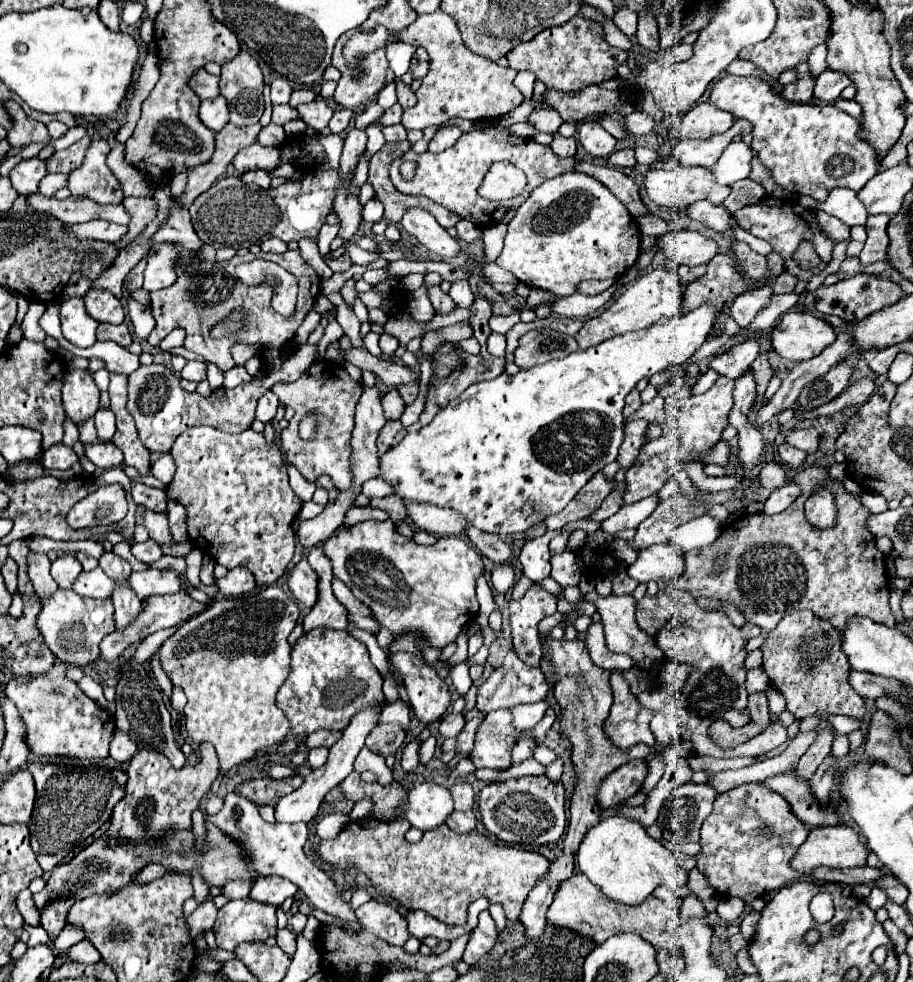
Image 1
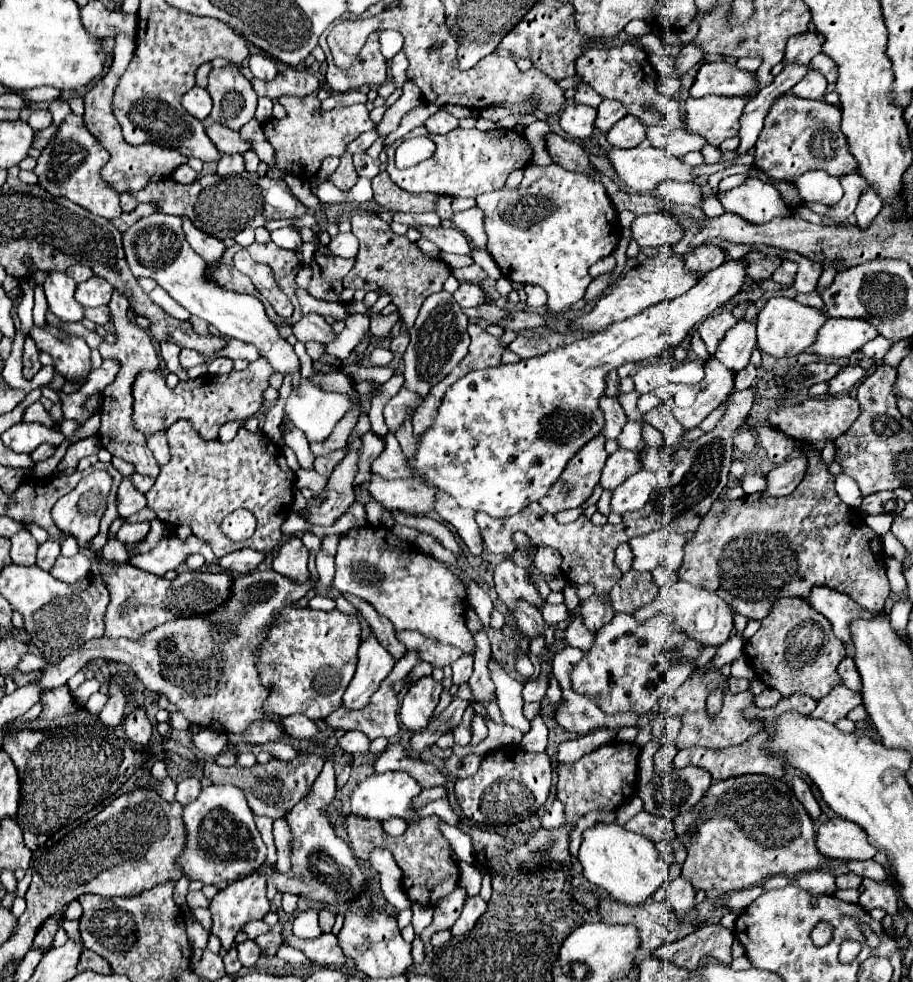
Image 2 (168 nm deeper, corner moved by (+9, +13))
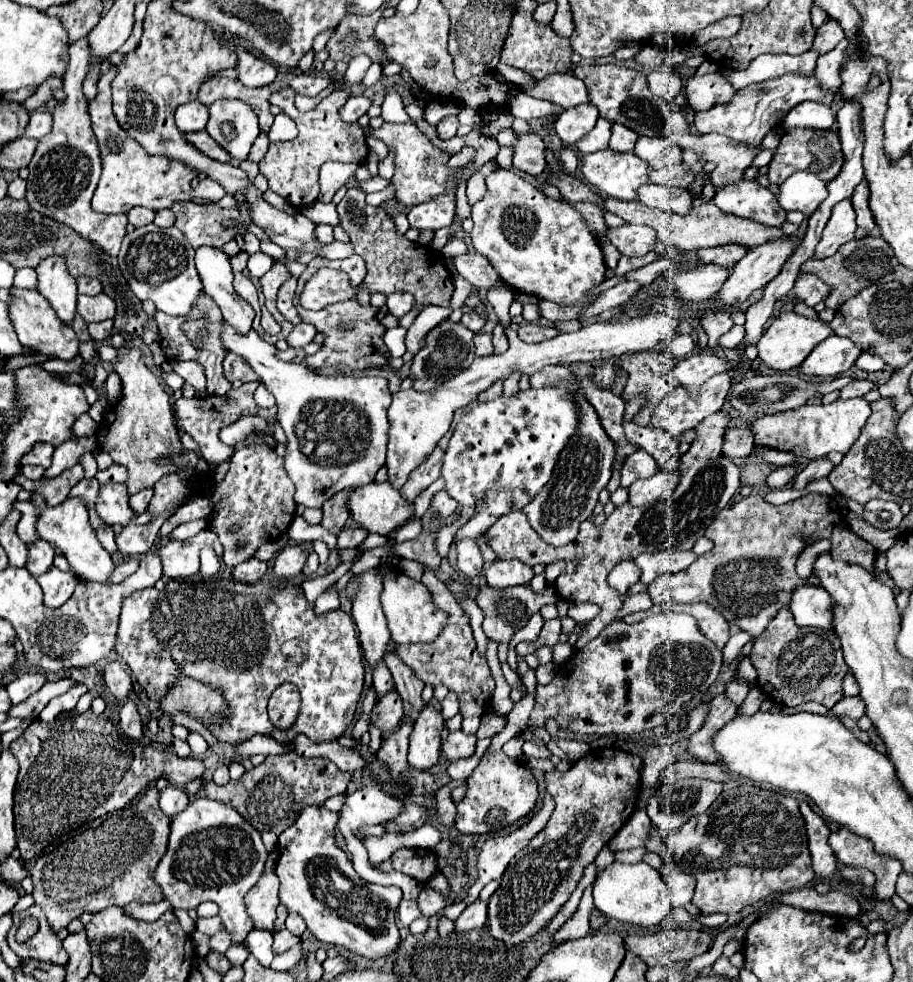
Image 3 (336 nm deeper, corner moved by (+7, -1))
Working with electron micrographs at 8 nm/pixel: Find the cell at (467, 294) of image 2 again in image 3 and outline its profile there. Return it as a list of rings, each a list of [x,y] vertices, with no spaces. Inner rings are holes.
[[[471,311],[471,313],[465,313],[463,317],[461,317],[461,323],[467,327],[467,329],[471,329],[473,333],[479,333],[479,329],[485,325],[485,321],[479,317],[479,313],[475,313],[475,311]]]

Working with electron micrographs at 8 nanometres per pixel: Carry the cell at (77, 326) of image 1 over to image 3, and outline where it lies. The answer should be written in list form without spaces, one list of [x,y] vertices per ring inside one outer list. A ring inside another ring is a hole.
[[[59,255],[43,259],[37,267],[39,277],[39,293],[49,299],[57,317],[69,325],[77,315],[77,283],[67,273],[67,267]]]

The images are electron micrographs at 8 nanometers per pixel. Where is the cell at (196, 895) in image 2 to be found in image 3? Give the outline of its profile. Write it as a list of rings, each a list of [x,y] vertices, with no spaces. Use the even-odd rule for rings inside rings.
[[[217,915],[209,917],[209,919],[203,919],[203,917],[197,919],[197,931],[201,931],[201,933],[207,933],[207,935],[212,936],[217,931],[221,931],[221,929],[223,929],[223,921]]]

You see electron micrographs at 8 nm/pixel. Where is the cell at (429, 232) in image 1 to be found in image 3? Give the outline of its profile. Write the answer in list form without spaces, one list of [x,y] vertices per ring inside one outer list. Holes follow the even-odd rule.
[[[469,251],[465,255],[457,255],[457,257],[451,259],[451,263],[459,271],[459,275],[463,279],[467,279],[477,289],[481,289],[481,287],[489,289],[491,285],[501,281],[499,275],[495,275],[495,269],[477,251]]]

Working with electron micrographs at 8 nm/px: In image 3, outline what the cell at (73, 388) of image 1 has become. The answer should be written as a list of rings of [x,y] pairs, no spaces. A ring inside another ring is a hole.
[[[11,287],[11,297],[13,297],[13,303],[9,305],[9,317],[13,321],[13,327],[21,345],[31,347],[35,353],[47,355],[51,359],[73,361],[79,355],[79,345],[81,345],[79,337],[69,325],[59,323],[55,311],[49,307],[47,299],[43,299],[39,291],[25,291],[25,289]]]

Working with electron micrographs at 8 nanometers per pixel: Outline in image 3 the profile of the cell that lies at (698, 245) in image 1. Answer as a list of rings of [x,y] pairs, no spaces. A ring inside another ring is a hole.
[[[623,225],[607,229],[607,239],[627,257],[643,257],[649,251],[655,251],[659,241],[657,231],[647,225]]]

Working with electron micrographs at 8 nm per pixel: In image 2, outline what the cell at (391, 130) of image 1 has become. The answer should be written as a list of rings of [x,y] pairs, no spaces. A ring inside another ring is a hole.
[[[373,129],[373,131],[367,131],[367,133],[363,133],[359,139],[355,139],[355,141],[347,147],[347,151],[349,151],[351,155],[355,155],[355,153],[365,153],[375,139],[377,139],[375,129]]]

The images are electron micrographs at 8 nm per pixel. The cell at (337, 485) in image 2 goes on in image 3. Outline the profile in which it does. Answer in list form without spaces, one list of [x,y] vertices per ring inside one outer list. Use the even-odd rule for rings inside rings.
[[[349,527],[349,529],[341,529],[337,539],[339,539],[339,549],[345,549],[345,547],[359,547],[359,543],[367,537],[367,531],[361,529],[361,527]]]

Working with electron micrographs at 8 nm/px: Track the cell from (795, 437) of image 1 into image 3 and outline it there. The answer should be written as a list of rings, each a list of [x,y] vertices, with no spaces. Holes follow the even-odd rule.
[[[837,399],[831,405],[803,405],[799,409],[765,415],[751,425],[755,445],[771,447],[777,451],[789,451],[803,459],[821,459],[831,451],[845,453],[859,437],[863,425],[869,419],[869,403],[865,399]]]

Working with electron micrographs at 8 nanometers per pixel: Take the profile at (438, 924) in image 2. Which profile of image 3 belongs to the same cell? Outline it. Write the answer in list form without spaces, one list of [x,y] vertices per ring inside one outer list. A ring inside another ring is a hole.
[[[547,793],[543,797],[543,807],[533,815],[533,819],[527,825],[523,825],[523,827],[519,827],[519,829],[515,829],[515,831],[511,831],[507,835],[493,837],[489,841],[485,841],[485,845],[481,849],[481,855],[479,855],[479,861],[477,861],[479,879],[467,891],[463,891],[463,895],[461,895],[463,903],[473,903],[477,899],[479,891],[487,883],[491,883],[493,879],[499,879],[505,873],[509,861],[521,849],[525,849],[529,845],[529,841],[545,827],[545,823],[551,817],[553,805],[555,803],[551,803],[551,795]]]

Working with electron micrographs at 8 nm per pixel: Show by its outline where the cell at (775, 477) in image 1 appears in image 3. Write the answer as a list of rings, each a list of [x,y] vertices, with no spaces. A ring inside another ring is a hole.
[[[747,427],[727,429],[727,437],[723,443],[723,455],[727,455],[729,459],[745,459],[751,455],[753,447],[755,447],[753,433]]]

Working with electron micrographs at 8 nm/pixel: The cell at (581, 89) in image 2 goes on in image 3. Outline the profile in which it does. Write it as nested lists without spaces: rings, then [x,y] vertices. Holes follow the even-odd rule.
[[[555,73],[543,81],[537,81],[533,89],[523,89],[525,93],[541,99],[549,99],[565,109],[589,102],[589,94],[584,83],[569,73]]]

